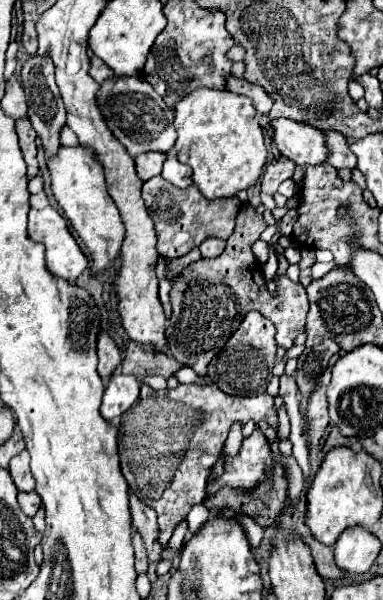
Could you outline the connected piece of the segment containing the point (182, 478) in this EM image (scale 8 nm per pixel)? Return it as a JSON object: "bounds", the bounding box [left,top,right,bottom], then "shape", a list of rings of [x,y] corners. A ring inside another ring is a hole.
{"bounds":[118,384,278,542],"shape":[[[148,384],[140,386],[140,398],[136,404],[124,412],[122,424],[118,430],[118,450],[120,450],[120,466],[122,474],[134,494],[144,500],[158,514],[158,542],[160,534],[167,534],[168,540],[176,528],[176,524],[190,512],[194,504],[200,504],[206,498],[206,478],[210,468],[220,458],[224,442],[234,422],[246,424],[248,420],[260,422],[266,420],[274,428],[278,426],[278,416],[274,410],[274,398],[268,394],[260,396],[230,396],[224,394],[214,384],[196,386],[196,384],[180,384],[174,390],[152,390]]]}

